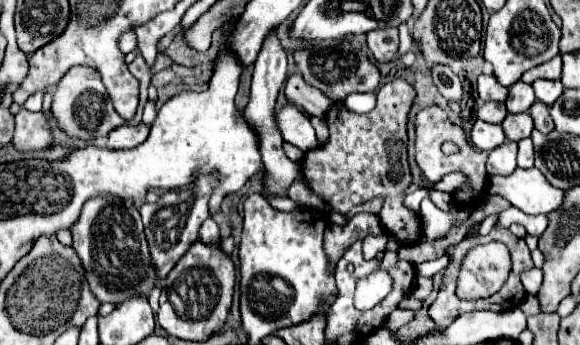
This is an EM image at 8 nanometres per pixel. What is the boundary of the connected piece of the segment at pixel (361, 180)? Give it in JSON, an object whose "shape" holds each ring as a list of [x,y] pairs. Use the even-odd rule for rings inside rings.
{"shape":[[[398,78],[378,90],[378,104],[370,114],[356,114],[342,102],[336,102],[324,116],[328,126],[332,126],[332,138],[304,156],[304,176],[310,188],[316,190],[318,184],[318,196],[322,196],[324,202],[338,212],[348,214],[352,206],[374,196],[384,196],[380,222],[392,238],[408,246],[422,238],[420,216],[402,204],[404,190],[410,184],[410,168],[406,160],[406,122],[414,96],[414,88],[406,80]]]}

